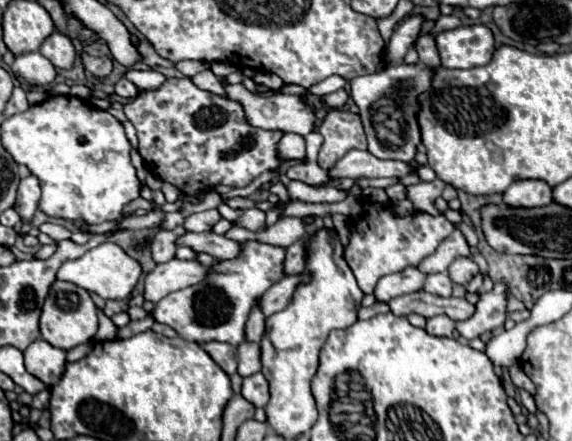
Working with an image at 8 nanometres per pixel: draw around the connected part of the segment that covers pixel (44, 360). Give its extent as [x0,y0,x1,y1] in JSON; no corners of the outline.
[25,339,67,387]

